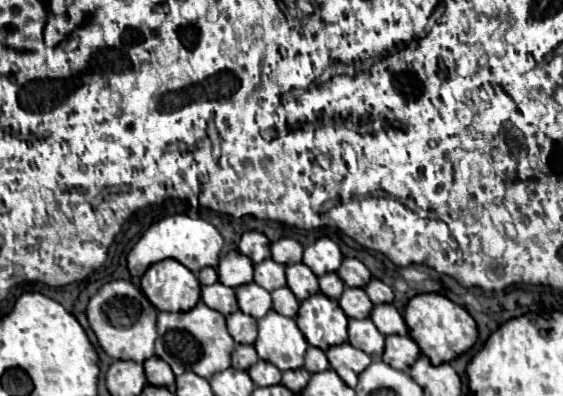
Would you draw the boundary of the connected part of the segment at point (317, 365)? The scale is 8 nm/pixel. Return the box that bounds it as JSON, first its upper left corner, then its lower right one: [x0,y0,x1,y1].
[305,347,331,373]

